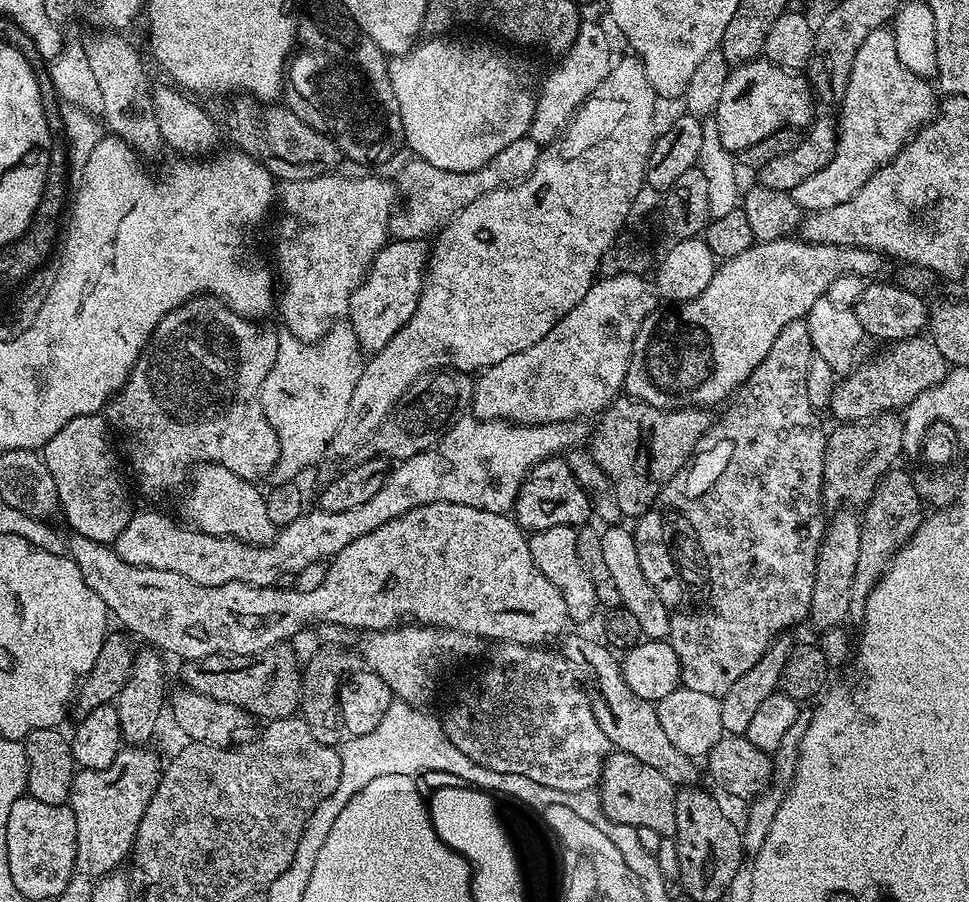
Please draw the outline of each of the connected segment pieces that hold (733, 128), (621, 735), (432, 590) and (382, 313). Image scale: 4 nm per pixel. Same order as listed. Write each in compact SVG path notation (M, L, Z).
M759 58L737 64L729 71L714 119L722 145L733 154L739 154L746 146L754 146L754 142L762 142L762 138L770 138L770 134L778 130L803 129L811 125L814 120L812 104L812 85L803 75Z
M567 636L563 637L562 655L582 681L584 692L594 710L594 718L598 718L598 726L602 726L602 734L606 734L609 745L615 751L633 755L639 761L646 762L647 766L660 770L675 786L695 785L697 761L682 754L673 746L670 738L666 738L666 730L662 730L662 722L658 722L655 703L638 698L638 694L626 686L617 653L599 639Z
M430 502L426 506L414 506L414 510L406 510L406 514L378 526L376 530L370 530L370 534L362 534L362 538L354 538L354 542L350 542L350 546L346 546L327 565L323 582L309 593L299 593L293 586L259 588L242 582L226 582L222 586L202 586L198 582L190 582L190 578L185 578L183 574L174 574L174 570L154 570L150 566L138 566L130 562L122 562L122 558L116 553L115 547L99 544L85 536L69 535L66 543L68 545L68 555L76 563L78 570L82 570L82 578L86 578L86 586L90 586L90 590L94 590L94 594L98 594L101 605L108 609L114 617L115 623L117 620L121 624L117 625L131 633L137 641L139 641L138 639L144 640L140 642L167 654L169 657L171 657L170 655L181 656L181 661L184 662L201 660L207 656L249 656L250 654L258 654L258 650L266 650L275 644L290 641L292 636L303 628L325 624L337 624L343 630L360 628L359 630L381 632L383 628L397 627L401 621L407 618L409 621L418 624L427 624L438 628L452 628L455 631L468 632L477 638L485 636L488 640L496 640L492 642L544 646L549 643L547 640L554 639L556 635L559 637L565 631L565 629L563 630L564 624L569 623L566 602L562 602L562 594L558 594L558 586L554 586L554 582L550 582L550 578L546 578L546 574L542 574L542 570L538 570L538 566L534 566L534 558L530 558L528 536L524 529L516 523L515 519L503 512L491 512L485 508L462 506L458 502Z
M389 239L372 260L364 279L352 291L346 319L351 324L361 353L375 354L398 334L414 314L420 292L424 288L424 273L428 263L429 245L424 240Z

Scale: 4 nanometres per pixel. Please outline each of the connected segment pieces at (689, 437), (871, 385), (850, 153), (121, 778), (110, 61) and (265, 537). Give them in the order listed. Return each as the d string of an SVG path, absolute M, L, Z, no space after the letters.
M617 398L604 409L595 421L596 428L594 424L591 429L590 451L594 462L598 462L598 466L606 470L606 478L610 478L621 517L638 518L648 511L664 484L670 482L670 478L674 478L674 474L678 474L678 470L682 470L692 459L693 452L700 447L700 439L708 433L714 423L714 416L708 412L711 411L703 407L666 410L631 398Z
M927 335L912 336L908 340L889 343L885 352L880 352L869 364L861 363L855 370L847 373L844 380L832 389L828 403L833 421L856 424L884 412L907 408L922 390L942 382L950 370L949 362L942 358L938 346L934 346Z
M882 27L869 34L862 46L858 46L844 99L838 108L840 120L838 119L839 132L834 158L826 162L826 166L822 166L818 174L810 174L806 182L800 183L791 192L800 209L805 213L826 210L830 206L838 206L838 202L846 202L848 196L858 194L858 190L862 190L862 186L880 169L881 164L890 163L907 146L909 140L935 116L938 96L934 88L932 93L931 87L933 85L925 77L914 74L902 64L895 49L895 34L892 30Z
M124 746L120 753L102 770L79 769L69 792L68 807L74 810L78 822L76 872L81 876L104 878L112 872L136 847L138 826L150 798L160 785L162 760L148 746Z
M116 30L105 31L83 41L82 47L101 91L100 106L107 131L113 136L121 136L137 150L161 147L158 118L154 118L152 88L144 62L124 34Z
M197 463L191 469L187 481L188 493L184 496L184 516L197 532L211 536L233 536L248 544L268 544L276 536L278 529L266 514L264 492L253 481L238 478L232 470L221 464Z

